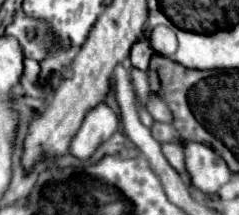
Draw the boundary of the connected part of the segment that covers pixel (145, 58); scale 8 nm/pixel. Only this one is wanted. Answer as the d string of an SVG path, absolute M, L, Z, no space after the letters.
M143 35L143 39L139 39L131 47L131 63L133 63L133 67L147 71L147 67L149 67L149 43L147 43L145 35Z

